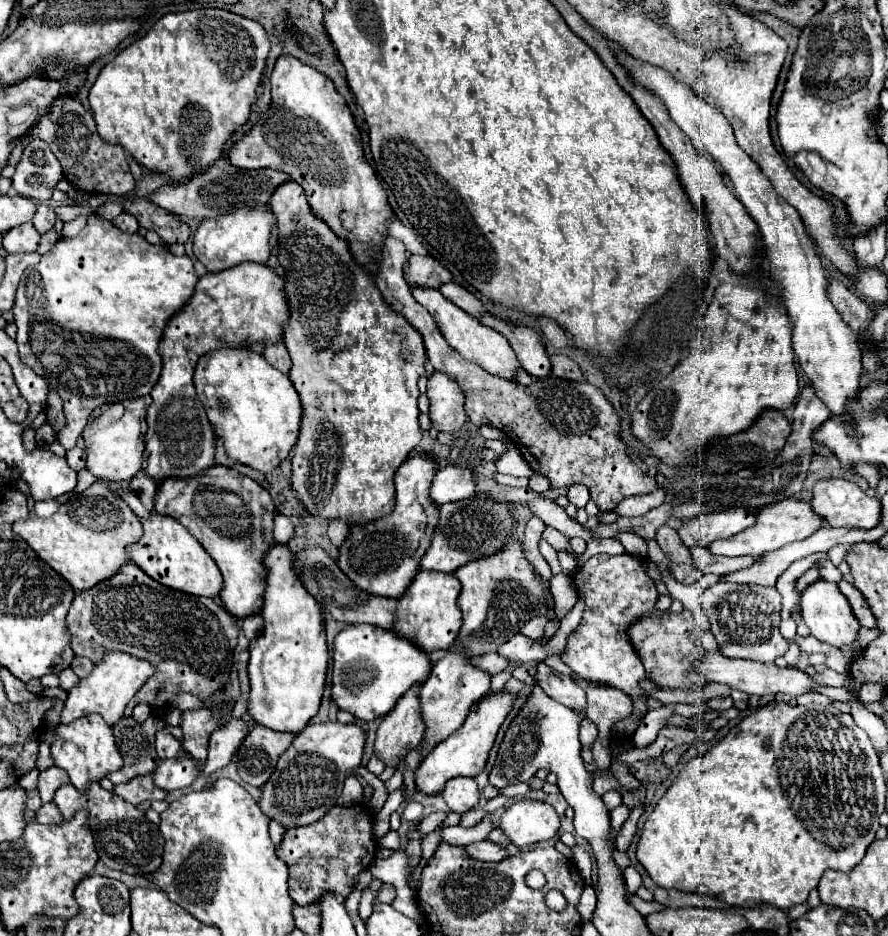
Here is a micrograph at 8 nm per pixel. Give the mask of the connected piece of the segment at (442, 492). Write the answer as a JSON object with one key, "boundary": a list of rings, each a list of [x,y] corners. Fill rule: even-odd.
{"boundary":[[[449,464],[441,468],[431,484],[431,500],[435,504],[447,504],[455,500],[465,500],[475,492],[473,482],[473,468],[471,466],[457,466]]]}

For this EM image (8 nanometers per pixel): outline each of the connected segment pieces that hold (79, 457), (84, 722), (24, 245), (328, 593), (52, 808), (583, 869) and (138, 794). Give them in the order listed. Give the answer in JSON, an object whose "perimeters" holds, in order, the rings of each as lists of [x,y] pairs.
{"perimeters":[[[[73,448],[73,450],[69,450],[65,458],[67,458],[67,464],[69,464],[75,472],[85,470],[85,450],[83,450],[83,448]]],[[[99,714],[85,716],[67,726],[57,726],[57,740],[51,746],[51,754],[55,764],[69,774],[71,784],[81,792],[89,788],[89,782],[99,782],[107,774],[121,770],[123,766],[123,758],[115,746],[113,732]]],[[[27,222],[25,226],[17,226],[17,228],[9,230],[9,232],[3,236],[3,248],[5,248],[9,254],[35,252],[39,240],[41,240],[39,232],[33,228],[31,222]]],[[[307,548],[297,554],[295,570],[299,572],[299,578],[309,594],[327,610],[331,616],[345,624],[373,624],[379,628],[393,628],[395,622],[395,598],[381,598],[375,594],[363,594],[361,588],[353,586],[353,582],[339,570],[335,560],[331,560],[323,548]]],[[[53,802],[41,806],[35,812],[35,816],[37,816],[37,822],[39,824],[61,824],[63,822],[63,816],[61,816],[61,812],[57,810],[57,806]]],[[[575,846],[573,848],[573,860],[575,860],[575,864],[577,864],[583,880],[587,884],[591,884],[591,858],[589,858],[587,850],[583,850],[581,846]]],[[[152,774],[133,778],[123,786],[115,786],[115,794],[131,802],[133,806],[139,806],[141,802],[147,802],[147,800],[165,800],[169,796],[165,794],[165,790],[157,790]]]]}

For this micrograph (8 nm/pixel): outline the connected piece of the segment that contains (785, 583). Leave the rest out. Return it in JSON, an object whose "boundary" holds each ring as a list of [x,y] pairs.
{"boundary":[[[811,554],[811,556],[805,556],[797,562],[793,562],[777,580],[777,590],[781,592],[782,597],[782,609],[780,616],[782,619],[787,619],[791,616],[791,610],[793,606],[799,602],[799,594],[797,594],[797,580],[811,568],[815,566],[817,562],[823,562],[823,560],[829,560],[827,554]]]}

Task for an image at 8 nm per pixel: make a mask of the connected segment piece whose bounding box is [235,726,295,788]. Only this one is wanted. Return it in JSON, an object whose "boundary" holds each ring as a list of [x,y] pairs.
{"boundary":[[[255,726],[235,754],[239,776],[251,786],[263,786],[277,766],[277,758],[291,746],[295,734]]]}

